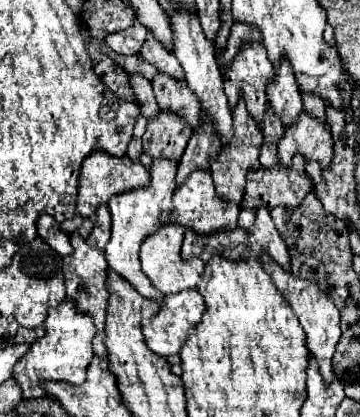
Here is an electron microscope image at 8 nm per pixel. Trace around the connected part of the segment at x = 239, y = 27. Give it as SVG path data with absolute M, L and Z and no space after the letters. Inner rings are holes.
M234 23L232 31L230 31L230 37L228 37L228 47L220 55L220 65L222 67L230 65L230 61L234 59L234 55L238 53L238 49L244 41L262 41L260 29L254 27L254 25L246 25L246 23Z

